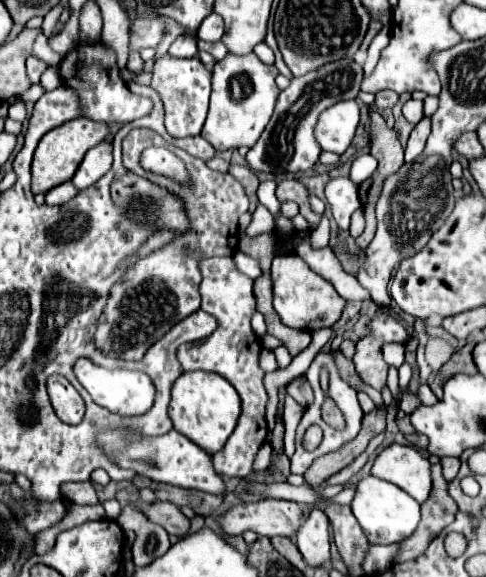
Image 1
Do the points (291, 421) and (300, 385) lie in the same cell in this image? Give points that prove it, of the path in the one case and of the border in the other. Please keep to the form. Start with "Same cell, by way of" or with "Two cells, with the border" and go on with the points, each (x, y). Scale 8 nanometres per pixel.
Two cells, with the border (287, 393), (288, 395), (290, 395), (290, 397), (294, 398), (294, 401), (297, 401), (303, 408), (305, 408)

